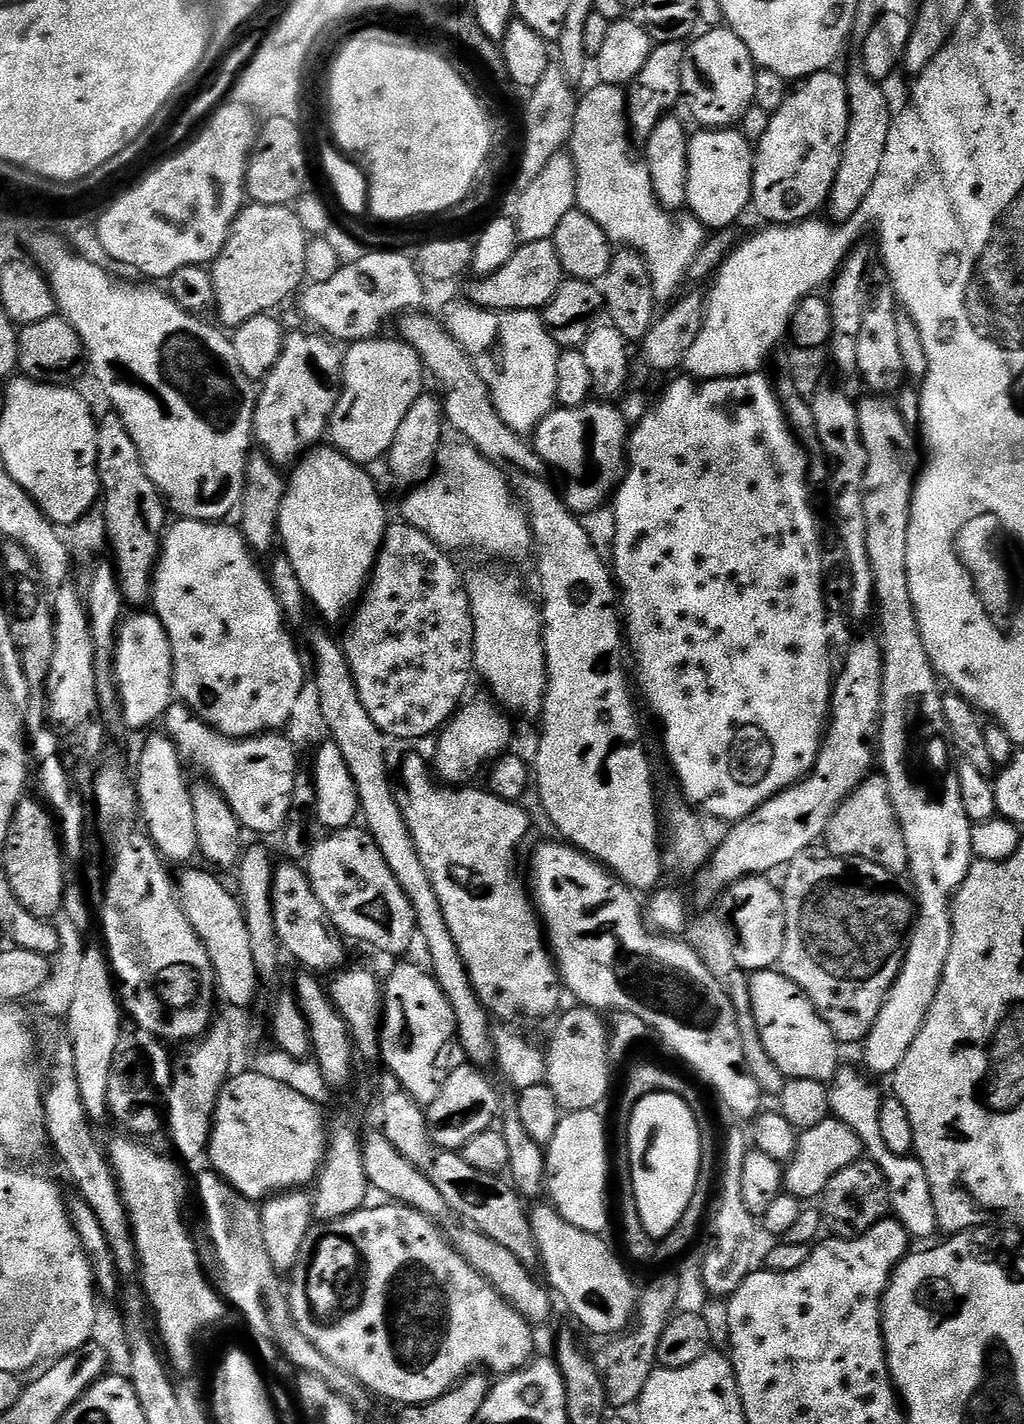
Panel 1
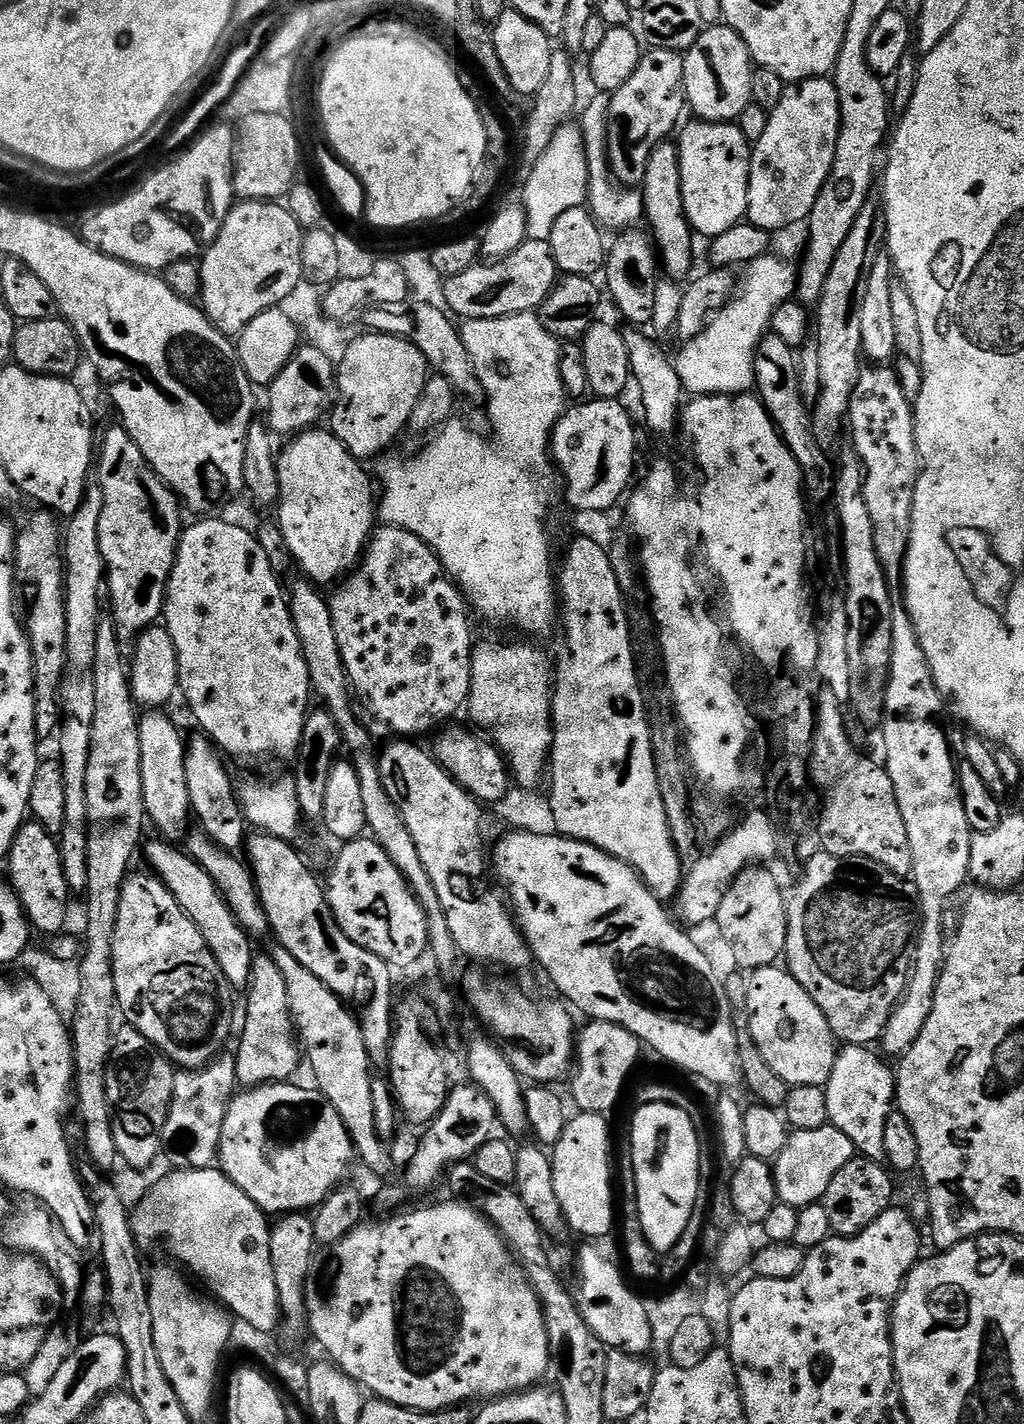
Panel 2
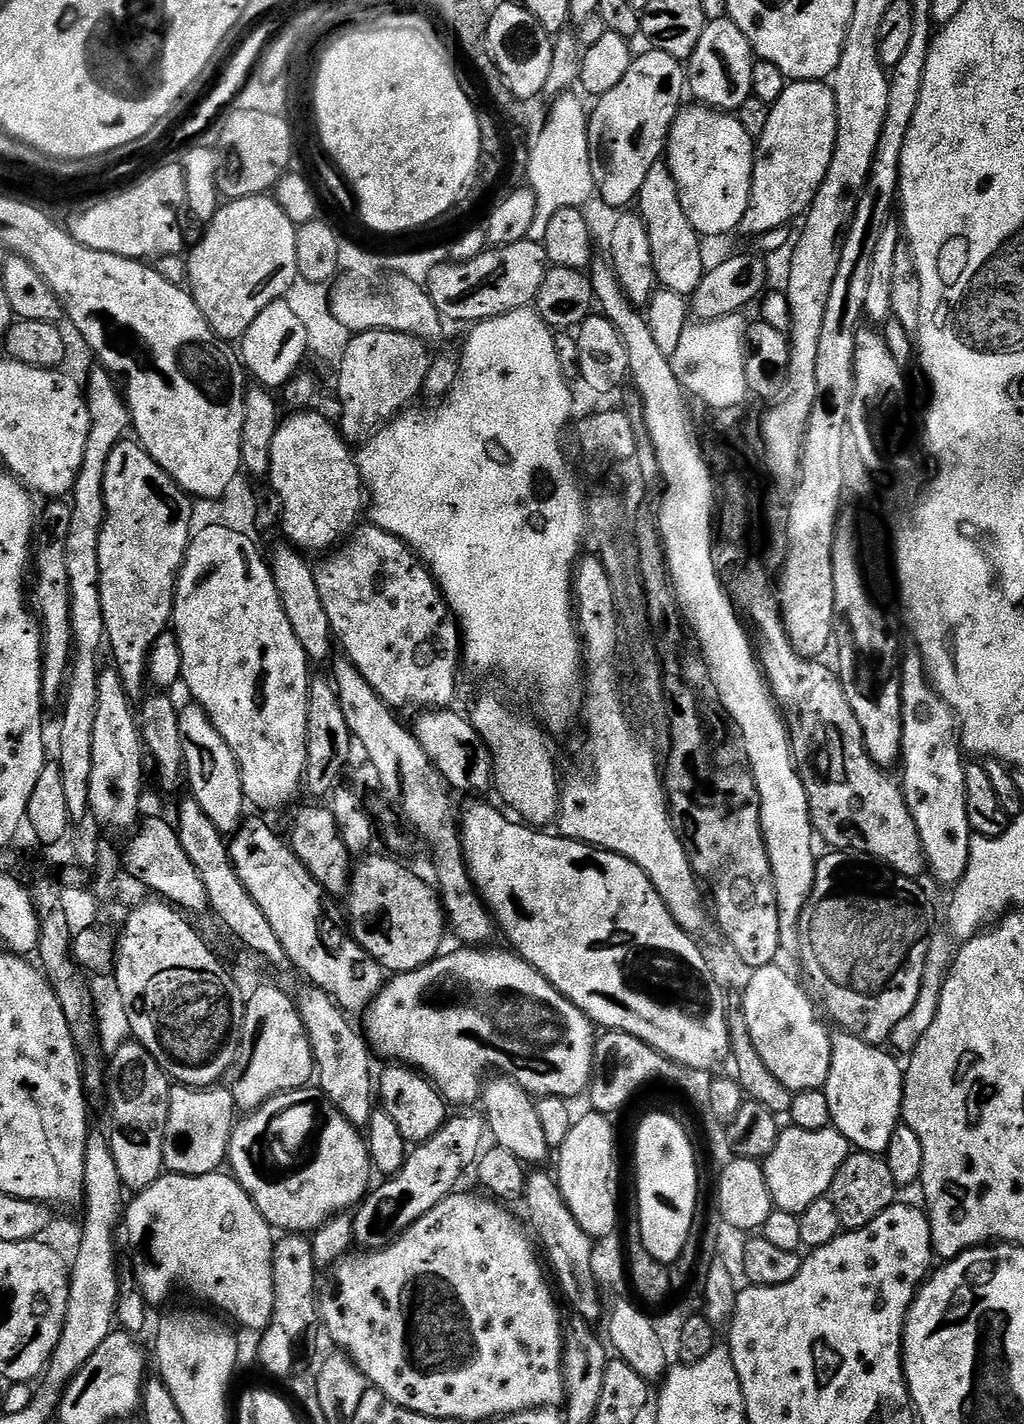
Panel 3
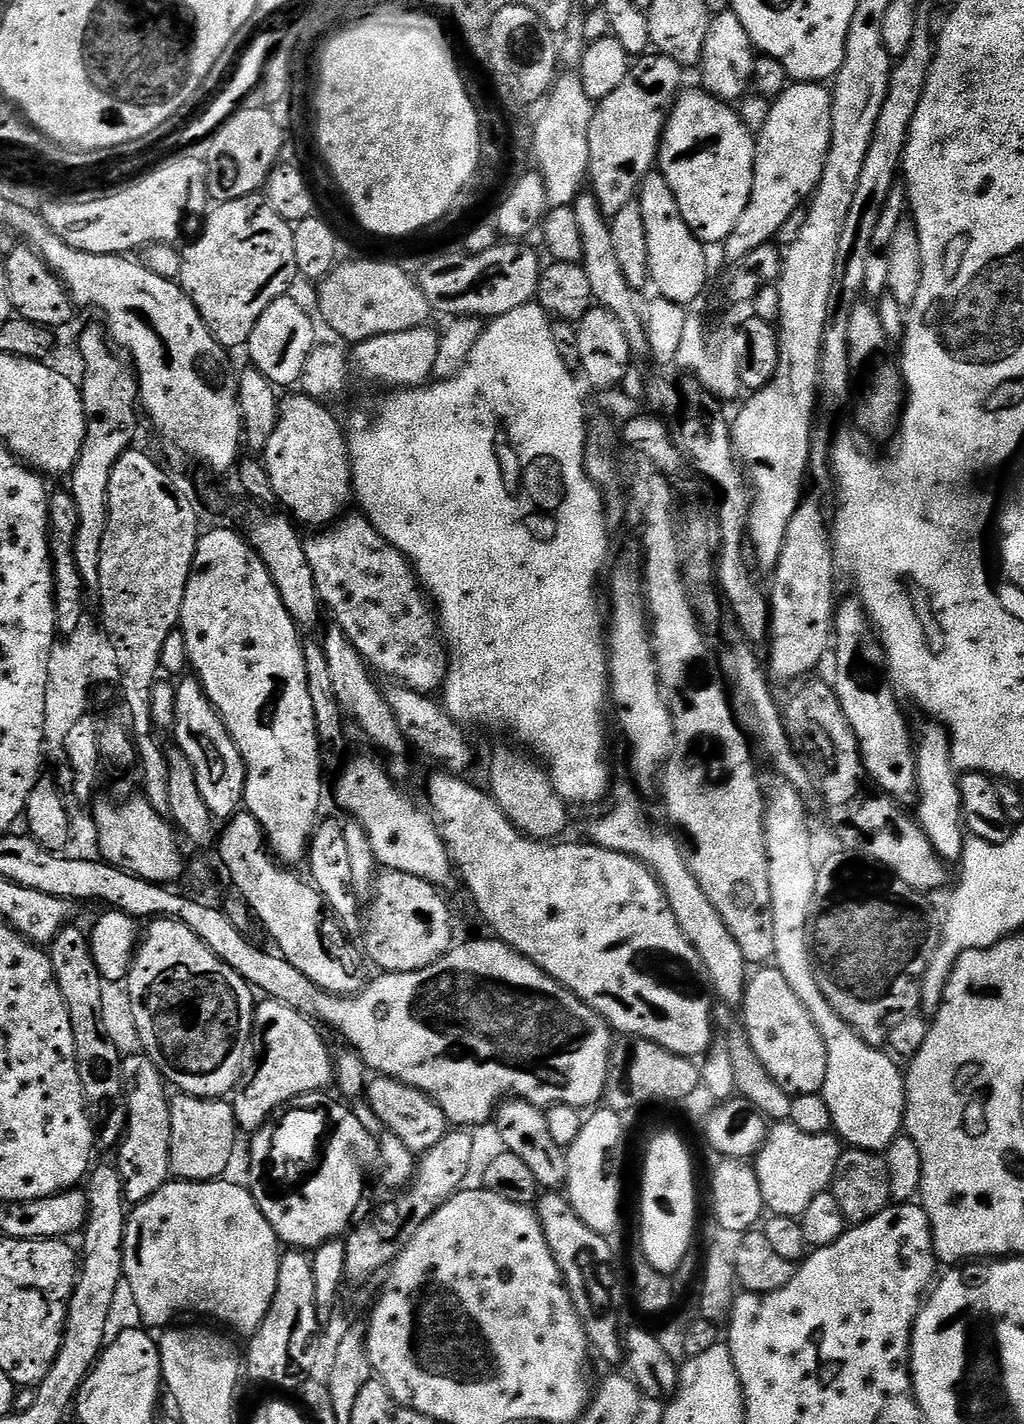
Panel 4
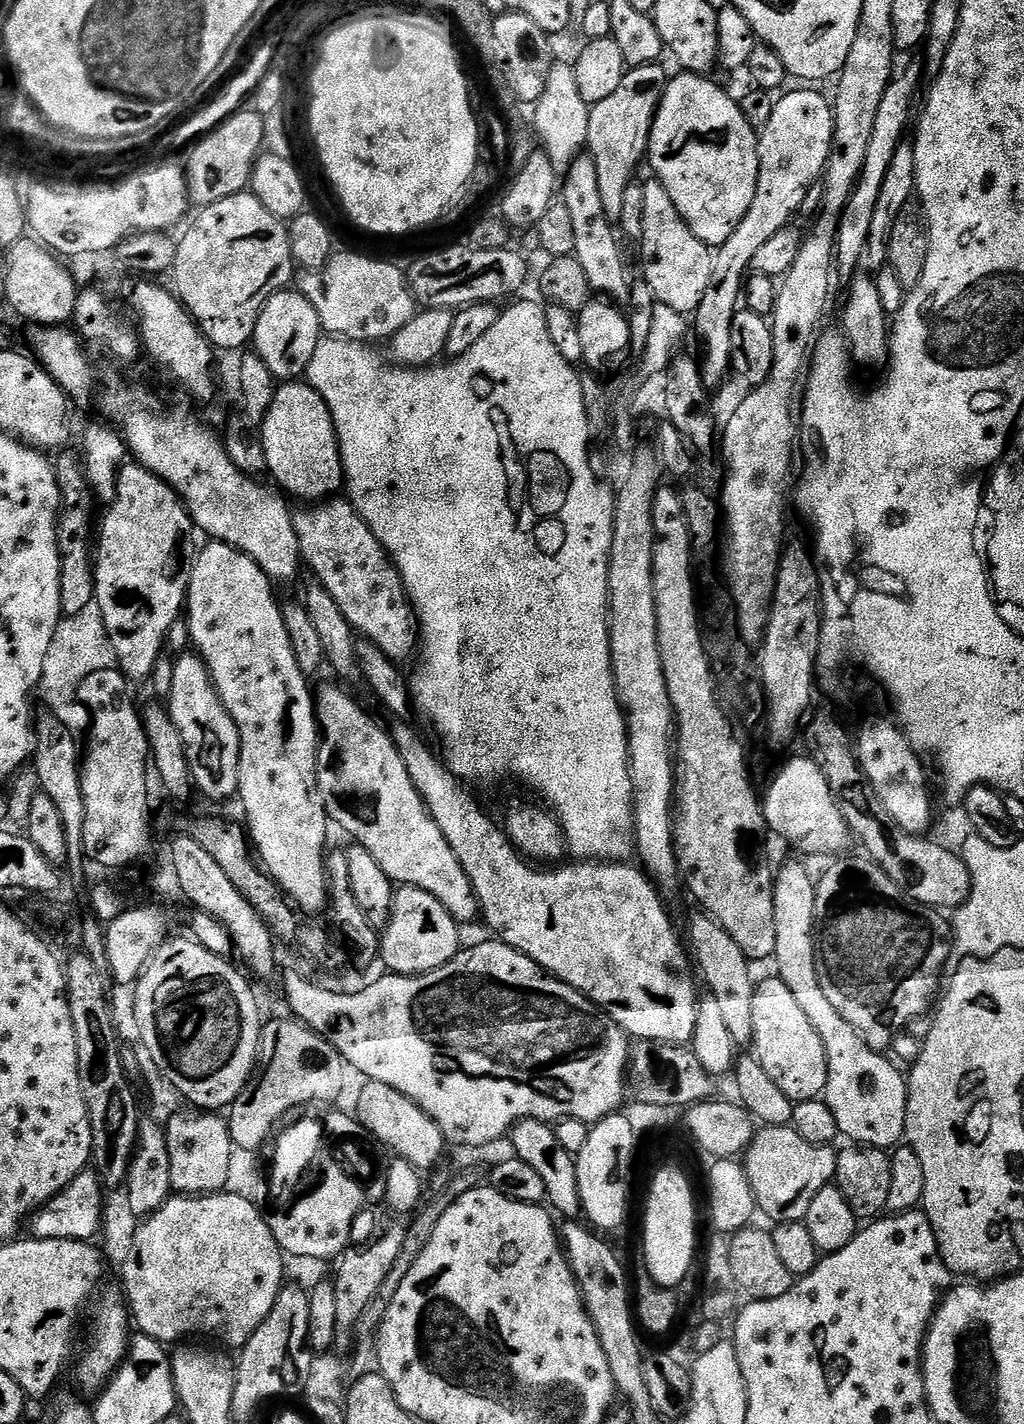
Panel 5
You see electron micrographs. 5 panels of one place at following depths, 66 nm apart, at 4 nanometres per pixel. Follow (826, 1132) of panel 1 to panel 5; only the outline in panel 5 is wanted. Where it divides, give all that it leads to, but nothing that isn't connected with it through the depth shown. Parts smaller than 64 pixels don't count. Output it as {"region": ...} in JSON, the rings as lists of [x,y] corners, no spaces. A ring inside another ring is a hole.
{"region":[[[791,1126],[761,1127],[742,1156],[757,1209],[765,1212],[772,1222],[803,1221],[810,1210],[810,1202],[814,1202],[814,1194],[836,1179],[836,1154],[835,1147],[806,1142]]]}

